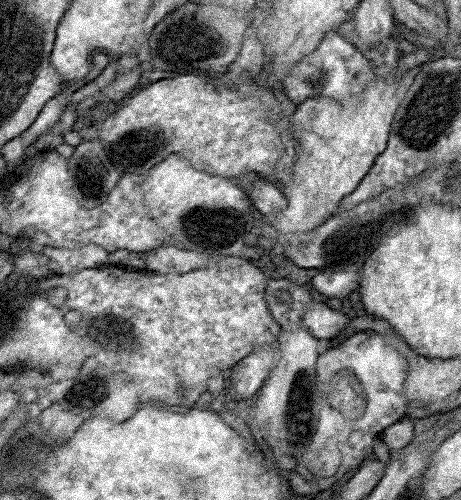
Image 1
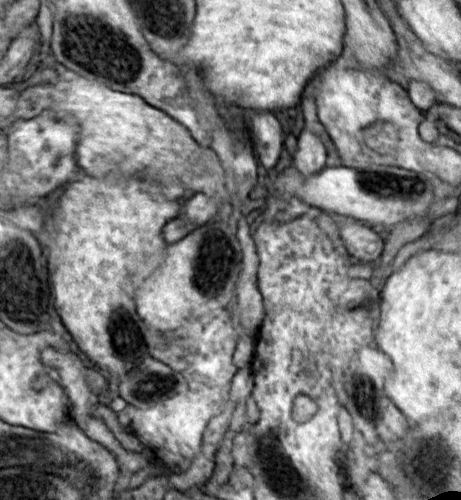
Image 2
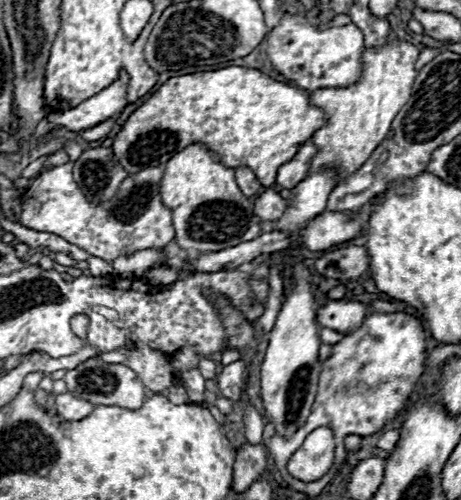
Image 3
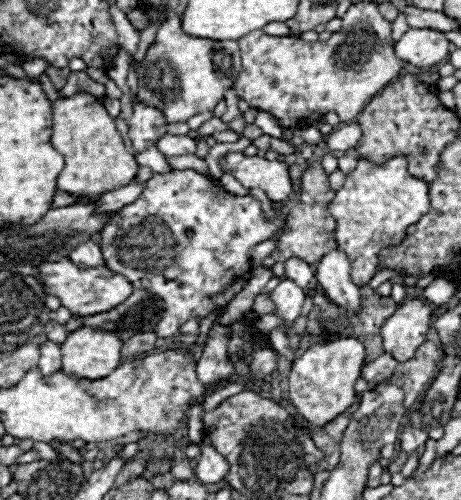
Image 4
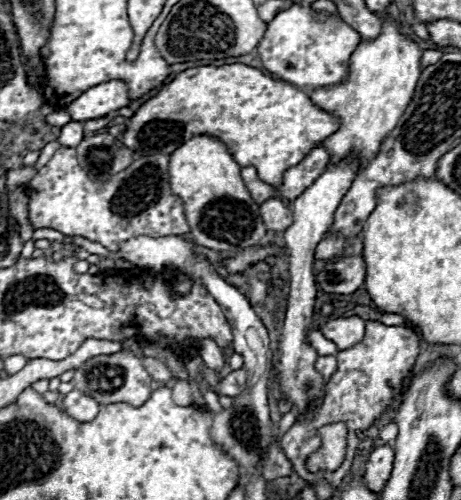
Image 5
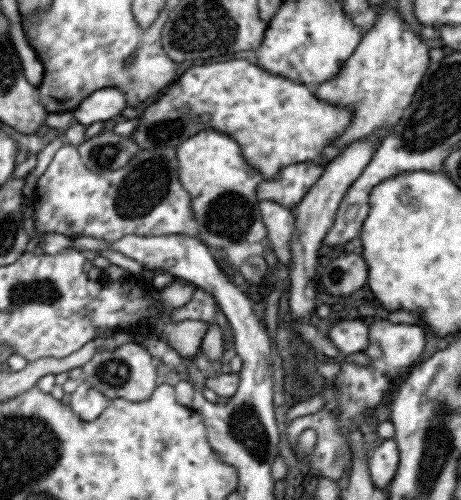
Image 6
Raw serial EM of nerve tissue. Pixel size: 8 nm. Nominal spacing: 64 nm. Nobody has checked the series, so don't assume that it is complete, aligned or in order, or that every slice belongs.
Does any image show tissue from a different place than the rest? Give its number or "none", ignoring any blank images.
4

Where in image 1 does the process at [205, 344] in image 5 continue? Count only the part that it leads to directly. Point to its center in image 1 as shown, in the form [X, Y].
[218, 386]

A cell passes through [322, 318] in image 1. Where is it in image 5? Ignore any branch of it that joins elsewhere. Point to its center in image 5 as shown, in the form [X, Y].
[347, 332]

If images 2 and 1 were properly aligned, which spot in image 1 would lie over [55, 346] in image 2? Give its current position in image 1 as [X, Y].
[137, 72]

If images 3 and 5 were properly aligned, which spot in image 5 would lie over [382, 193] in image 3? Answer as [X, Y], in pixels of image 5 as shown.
[382, 206]

